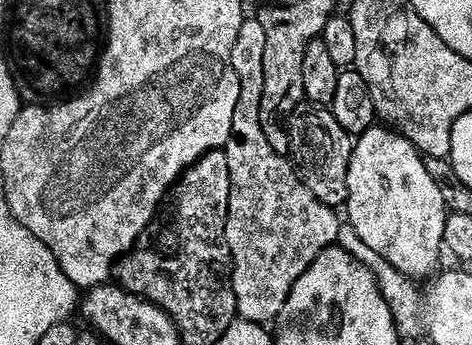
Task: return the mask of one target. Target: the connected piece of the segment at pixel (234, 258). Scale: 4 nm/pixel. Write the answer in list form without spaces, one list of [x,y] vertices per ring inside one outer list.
[[[258,17],[244,18],[241,33],[237,33],[237,45],[233,45],[233,73],[237,73],[239,100],[237,101],[237,113],[233,113],[231,136],[225,148],[229,157],[229,177],[231,178],[231,196],[227,214],[227,244],[231,250],[231,287],[235,290],[235,309],[240,320],[271,325],[278,320],[281,309],[285,309],[285,301],[289,301],[289,293],[293,289],[293,285],[297,285],[297,281],[306,273],[309,265],[313,265],[313,261],[317,261],[317,257],[321,257],[323,251],[327,251],[339,243],[341,220],[335,216],[338,215],[336,208],[326,207],[324,203],[317,201],[317,197],[313,197],[313,193],[309,193],[306,185],[299,180],[299,172],[296,171],[294,162],[286,155],[278,155],[273,149],[273,145],[269,145],[269,141],[261,129],[261,97],[265,93],[265,29]]]

